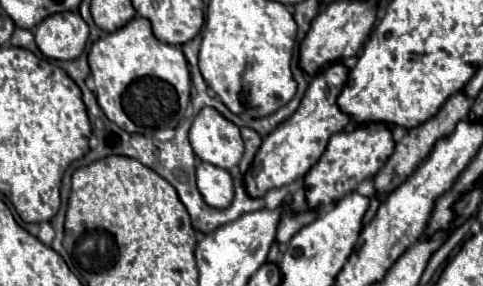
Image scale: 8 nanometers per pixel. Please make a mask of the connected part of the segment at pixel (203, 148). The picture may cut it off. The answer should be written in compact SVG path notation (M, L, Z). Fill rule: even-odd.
M210 106L196 114L190 128L190 144L200 160L224 170L236 166L244 152L240 128Z

